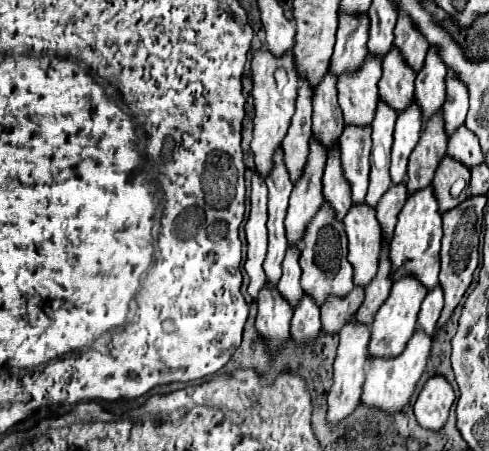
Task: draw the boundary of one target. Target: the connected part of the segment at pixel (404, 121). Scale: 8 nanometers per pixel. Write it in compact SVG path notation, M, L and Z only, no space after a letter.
M413 100L413 106L407 106L407 110L401 110L395 124L395 142L391 152L391 180L397 184L407 174L407 158L413 152L415 144L419 142L423 126L423 114Z

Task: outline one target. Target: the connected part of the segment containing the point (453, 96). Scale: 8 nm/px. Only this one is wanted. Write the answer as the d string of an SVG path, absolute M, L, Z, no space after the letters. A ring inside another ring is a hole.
M455 70L447 72L445 84L447 84L447 98L443 104L443 118L445 118L445 130L451 136L451 132L465 122L469 108L469 94L467 94L467 86L459 82Z

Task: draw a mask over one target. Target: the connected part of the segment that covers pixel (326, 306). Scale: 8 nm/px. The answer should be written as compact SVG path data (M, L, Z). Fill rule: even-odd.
M355 286L347 298L329 298L321 306L321 322L323 330L327 332L339 332L339 328L347 322L351 314L357 312L357 308L363 302L363 288Z

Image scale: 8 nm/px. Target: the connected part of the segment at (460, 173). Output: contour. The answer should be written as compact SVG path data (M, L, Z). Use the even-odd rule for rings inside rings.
M445 154L443 160L439 162L439 168L437 168L435 178L433 178L433 190L435 190L437 202L439 202L439 212L445 212L445 210L449 210L461 202L459 196L451 194L451 186L459 178L469 182L471 174L469 174L467 166L463 166L463 162L455 162L455 158Z

